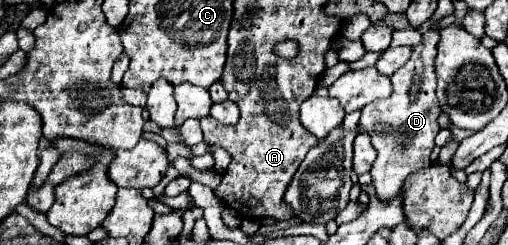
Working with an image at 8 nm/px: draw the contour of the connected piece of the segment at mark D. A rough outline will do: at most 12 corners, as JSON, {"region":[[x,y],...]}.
{"region":[[438,21],[362,109],[370,175],[392,199],[438,135]]}

